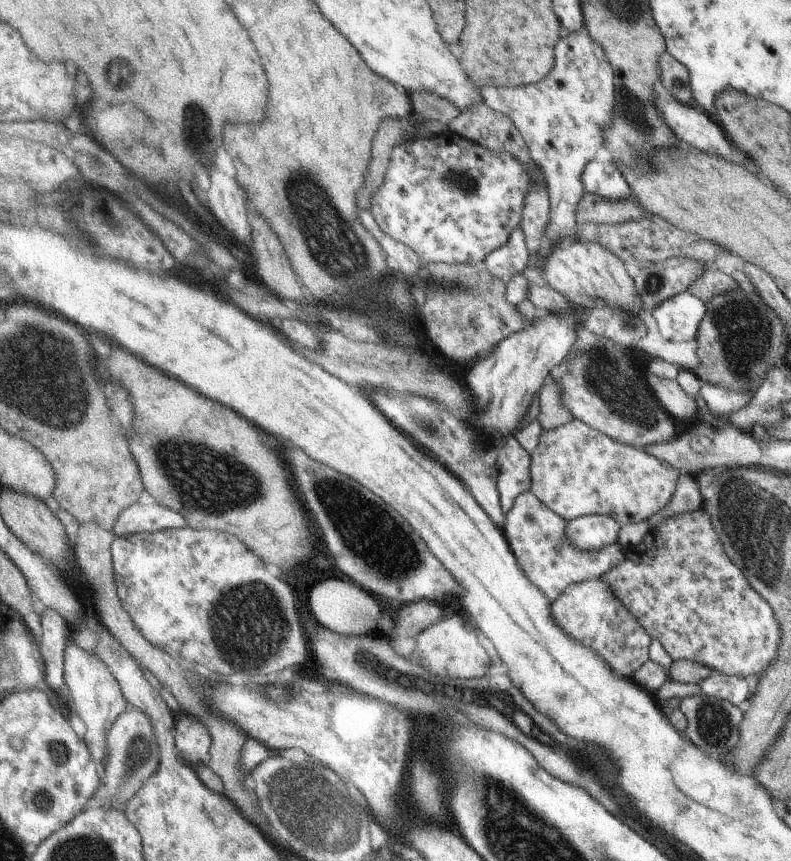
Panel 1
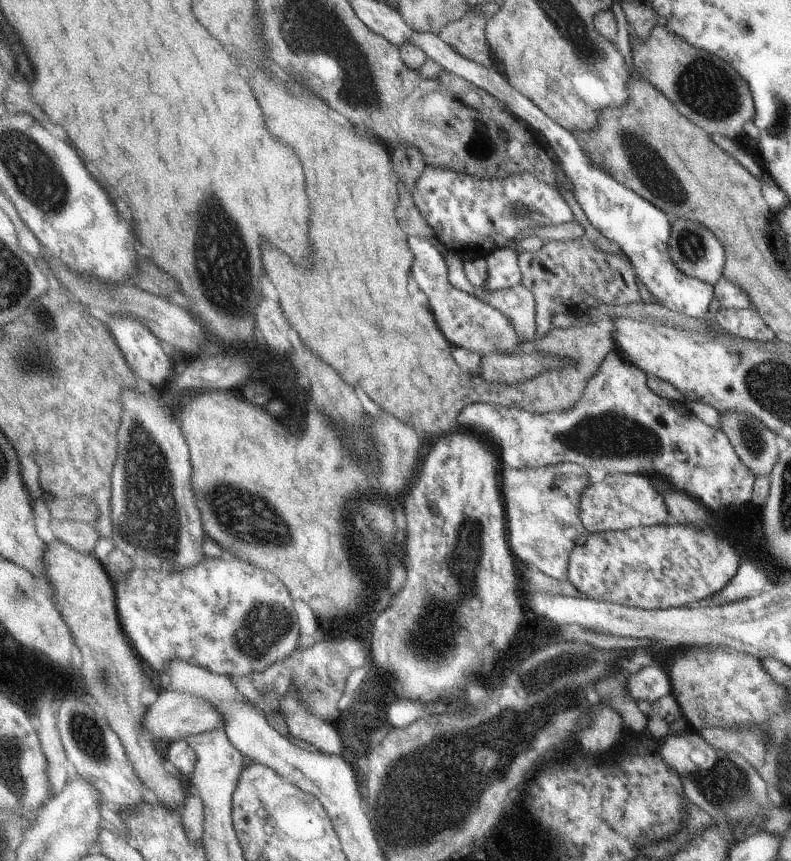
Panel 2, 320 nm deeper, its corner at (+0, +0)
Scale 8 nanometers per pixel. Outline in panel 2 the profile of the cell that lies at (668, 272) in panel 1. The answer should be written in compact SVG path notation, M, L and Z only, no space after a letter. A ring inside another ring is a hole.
M685 217L670 218L670 234L667 236L667 247L673 262L690 277L715 284L723 278L724 263L727 254L724 245L705 225Z

